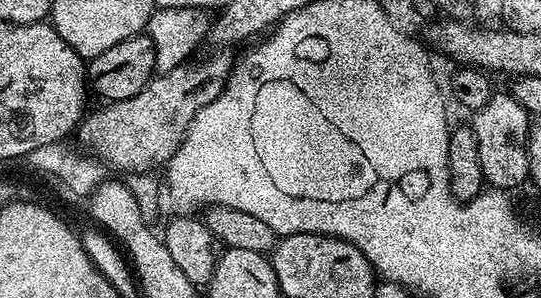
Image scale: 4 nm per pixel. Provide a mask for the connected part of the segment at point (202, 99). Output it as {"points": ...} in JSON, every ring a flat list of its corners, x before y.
{"points":[[217,48,212,52,214,54,207,55,202,62,190,60,181,66,171,68,171,72,157,74,150,78,149,83,139,93,127,100,101,104,98,110,90,109,82,118,79,127,82,146,80,149,88,152,106,167,114,166,117,170,151,172,155,170,155,166,164,167,172,160,179,144,185,139,185,133,191,120,195,120,197,113,203,108,207,108,207,104,211,104,211,100,215,100,225,91,229,75,233,73,235,54,232,53,234,51,229,48]]}

